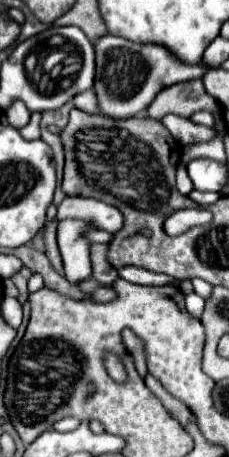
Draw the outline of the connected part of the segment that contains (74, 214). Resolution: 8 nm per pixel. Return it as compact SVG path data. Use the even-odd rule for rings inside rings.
M66 196L64 202L58 206L56 220L64 218L82 218L94 222L98 228L116 234L124 226L124 216L118 208L104 204L102 200L92 200L84 196Z

